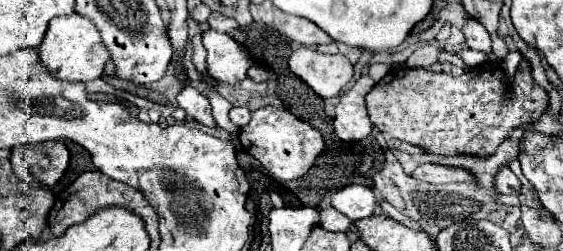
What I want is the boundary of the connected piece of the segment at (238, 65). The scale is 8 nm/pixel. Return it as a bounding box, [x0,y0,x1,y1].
[202,30,252,84]

